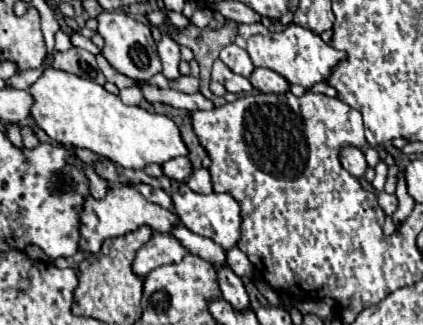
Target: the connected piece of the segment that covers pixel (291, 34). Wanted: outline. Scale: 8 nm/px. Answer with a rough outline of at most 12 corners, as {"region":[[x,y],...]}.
{"region":[[239,25],[255,67],[311,89],[345,59],[313,31]]}

